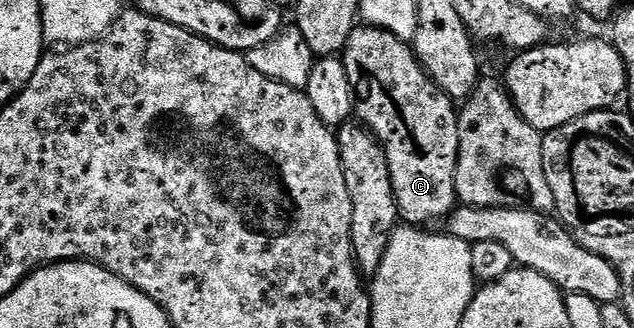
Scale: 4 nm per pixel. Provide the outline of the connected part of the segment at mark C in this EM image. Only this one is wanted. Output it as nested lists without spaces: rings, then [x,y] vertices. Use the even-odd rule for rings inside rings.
[[[357,27],[349,35],[341,60],[345,71],[349,71],[349,83],[355,92],[354,116],[383,144],[400,218],[411,227],[431,227],[434,221],[451,217],[457,208],[459,114],[456,102],[427,74],[414,48],[384,29]]]

